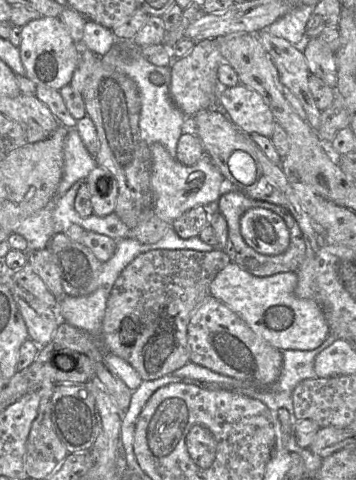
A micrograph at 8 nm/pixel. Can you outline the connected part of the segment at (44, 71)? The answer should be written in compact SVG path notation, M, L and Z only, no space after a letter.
M42 16L24 25L18 48L25 75L36 86L60 90L69 85L77 63L76 43L58 17Z

